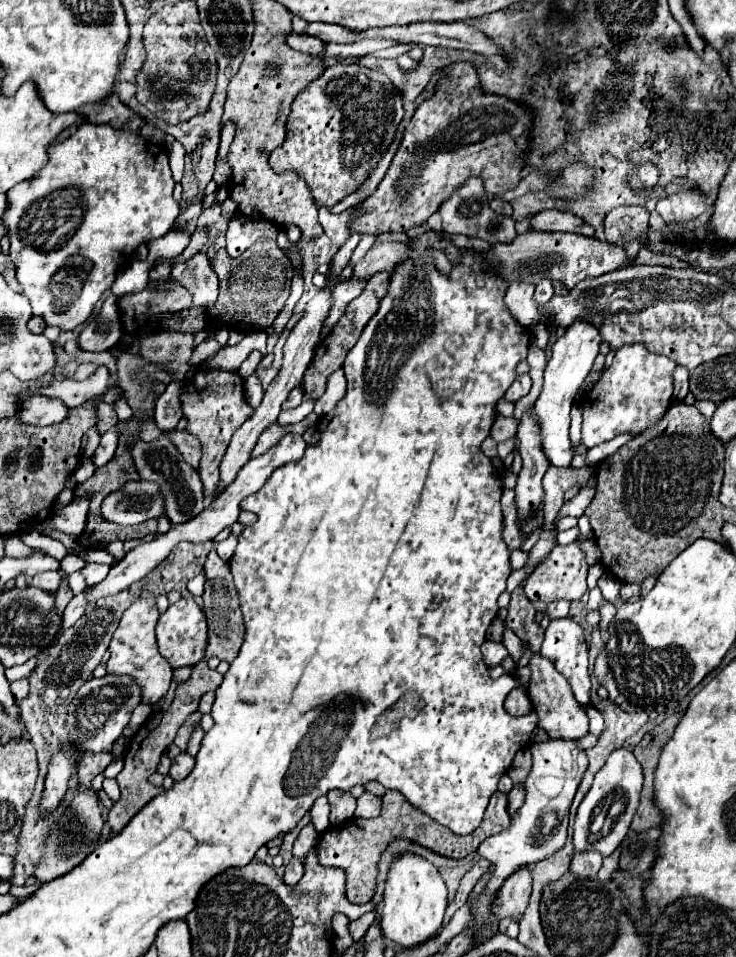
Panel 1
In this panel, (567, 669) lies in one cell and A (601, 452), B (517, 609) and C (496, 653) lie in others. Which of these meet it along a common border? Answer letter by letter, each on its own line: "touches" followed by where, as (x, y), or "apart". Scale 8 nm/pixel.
A: apart
B: touches (542, 640)
C: apart

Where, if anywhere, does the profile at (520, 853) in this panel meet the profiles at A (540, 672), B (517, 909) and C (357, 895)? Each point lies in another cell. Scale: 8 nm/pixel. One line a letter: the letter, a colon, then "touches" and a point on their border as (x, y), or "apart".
A: touches (563, 739)
B: touches (499, 888)
C: touches (494, 834)

